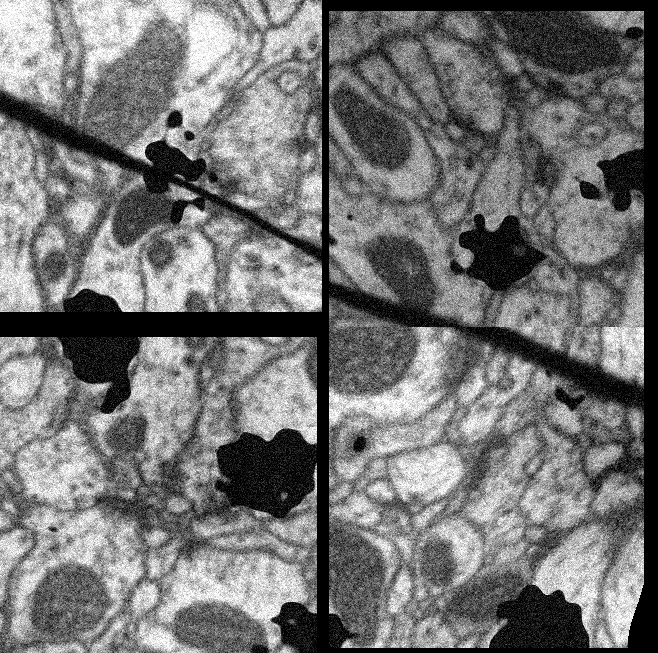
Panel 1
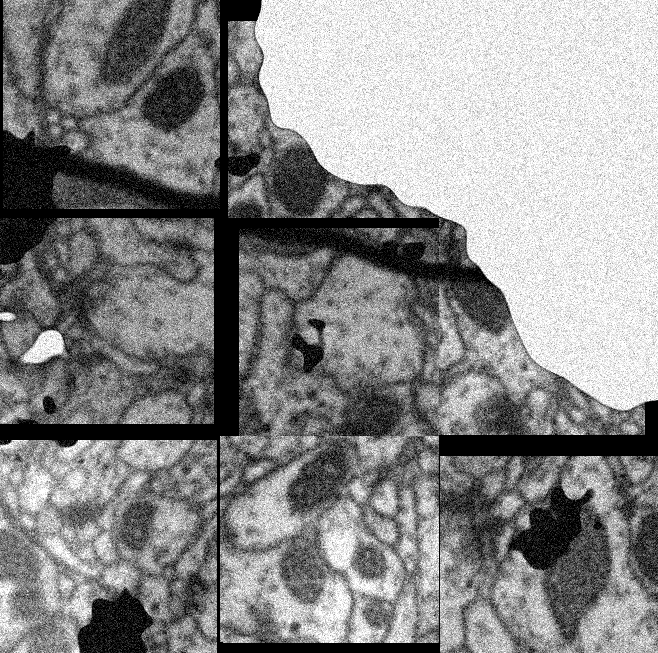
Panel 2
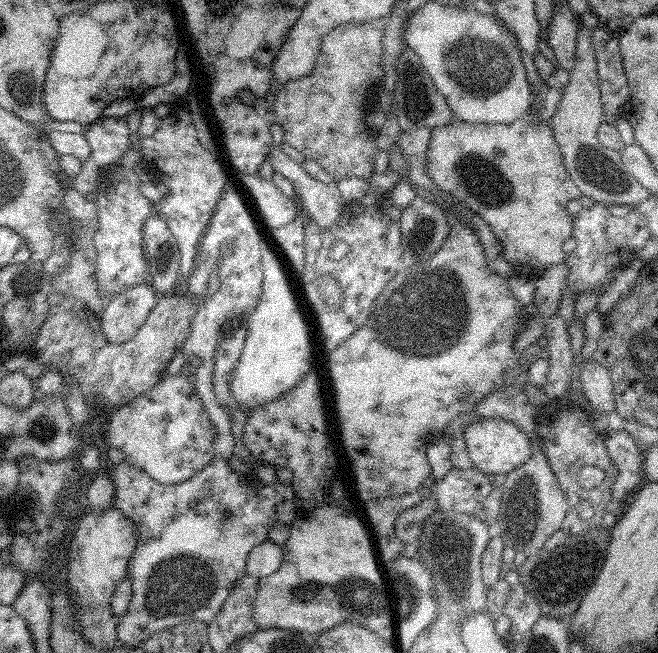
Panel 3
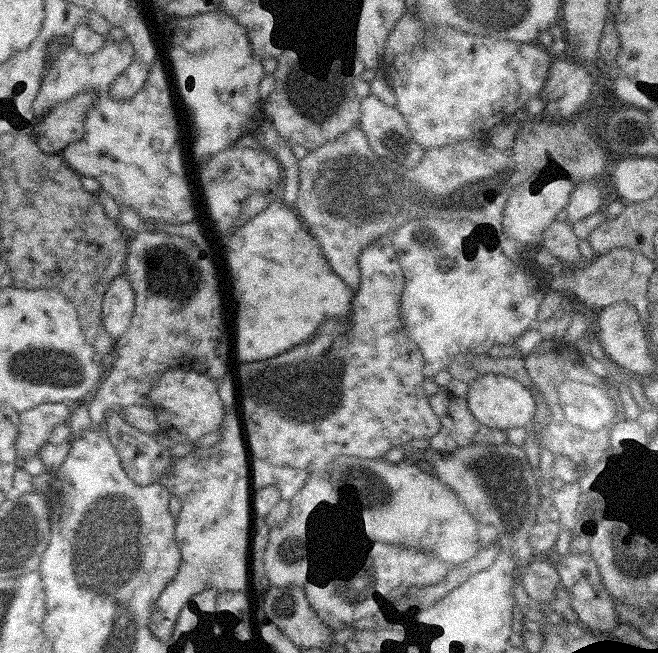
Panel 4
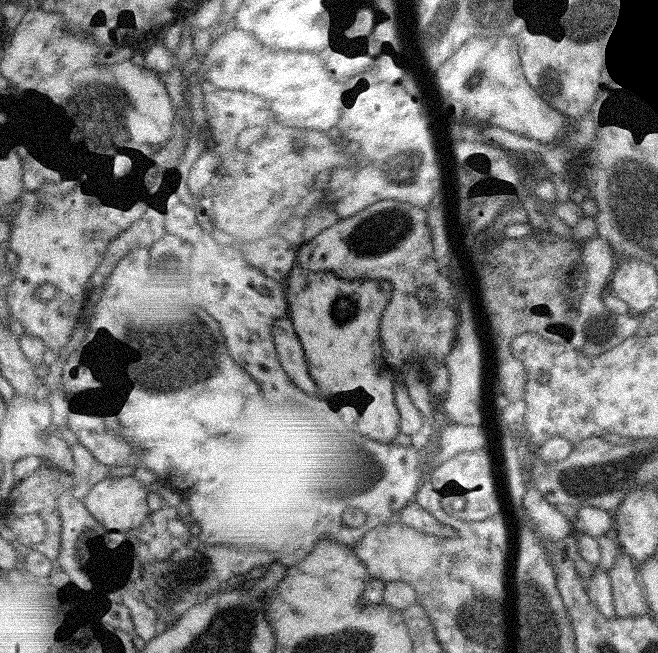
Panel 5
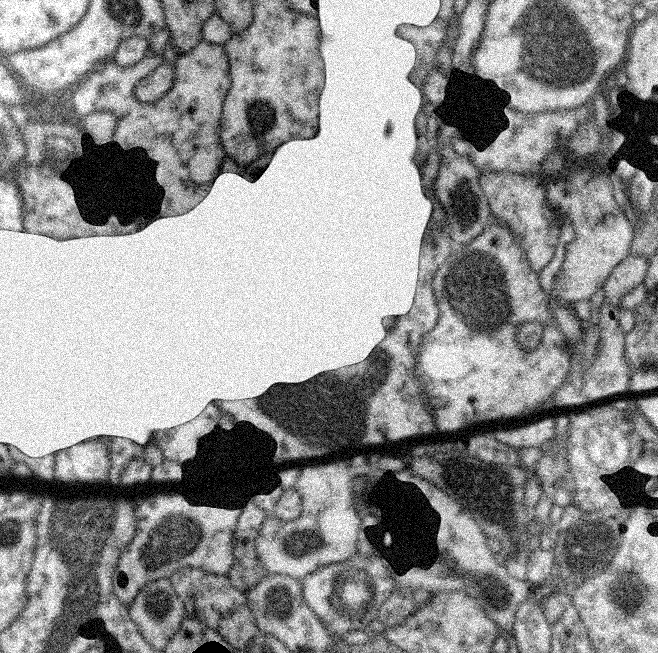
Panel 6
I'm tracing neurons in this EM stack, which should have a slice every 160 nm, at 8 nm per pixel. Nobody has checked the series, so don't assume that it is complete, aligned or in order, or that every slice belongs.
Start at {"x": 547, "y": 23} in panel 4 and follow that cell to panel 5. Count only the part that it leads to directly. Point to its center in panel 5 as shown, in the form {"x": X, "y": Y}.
{"x": 103, "y": 118}

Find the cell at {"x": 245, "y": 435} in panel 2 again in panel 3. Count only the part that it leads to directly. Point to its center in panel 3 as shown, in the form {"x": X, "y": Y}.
{"x": 466, "y": 491}

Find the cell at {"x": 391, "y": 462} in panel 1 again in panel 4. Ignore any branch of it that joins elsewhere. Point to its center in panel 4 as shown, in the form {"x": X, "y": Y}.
{"x": 497, "y": 402}

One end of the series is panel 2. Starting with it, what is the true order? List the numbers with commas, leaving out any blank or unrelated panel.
2, 4, 6, 5, 3, 1

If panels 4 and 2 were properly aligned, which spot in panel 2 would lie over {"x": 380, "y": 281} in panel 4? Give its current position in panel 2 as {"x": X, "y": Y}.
{"x": 283, "y": 307}

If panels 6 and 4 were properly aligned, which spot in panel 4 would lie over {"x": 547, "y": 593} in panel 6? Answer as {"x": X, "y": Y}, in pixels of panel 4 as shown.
{"x": 558, "y": 567}

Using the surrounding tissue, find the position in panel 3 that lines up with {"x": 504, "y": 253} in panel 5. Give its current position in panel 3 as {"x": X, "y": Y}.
{"x": 119, "y": 207}

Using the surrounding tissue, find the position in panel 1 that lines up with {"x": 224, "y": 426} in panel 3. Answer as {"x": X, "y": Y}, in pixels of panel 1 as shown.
{"x": 128, "y": 466}

